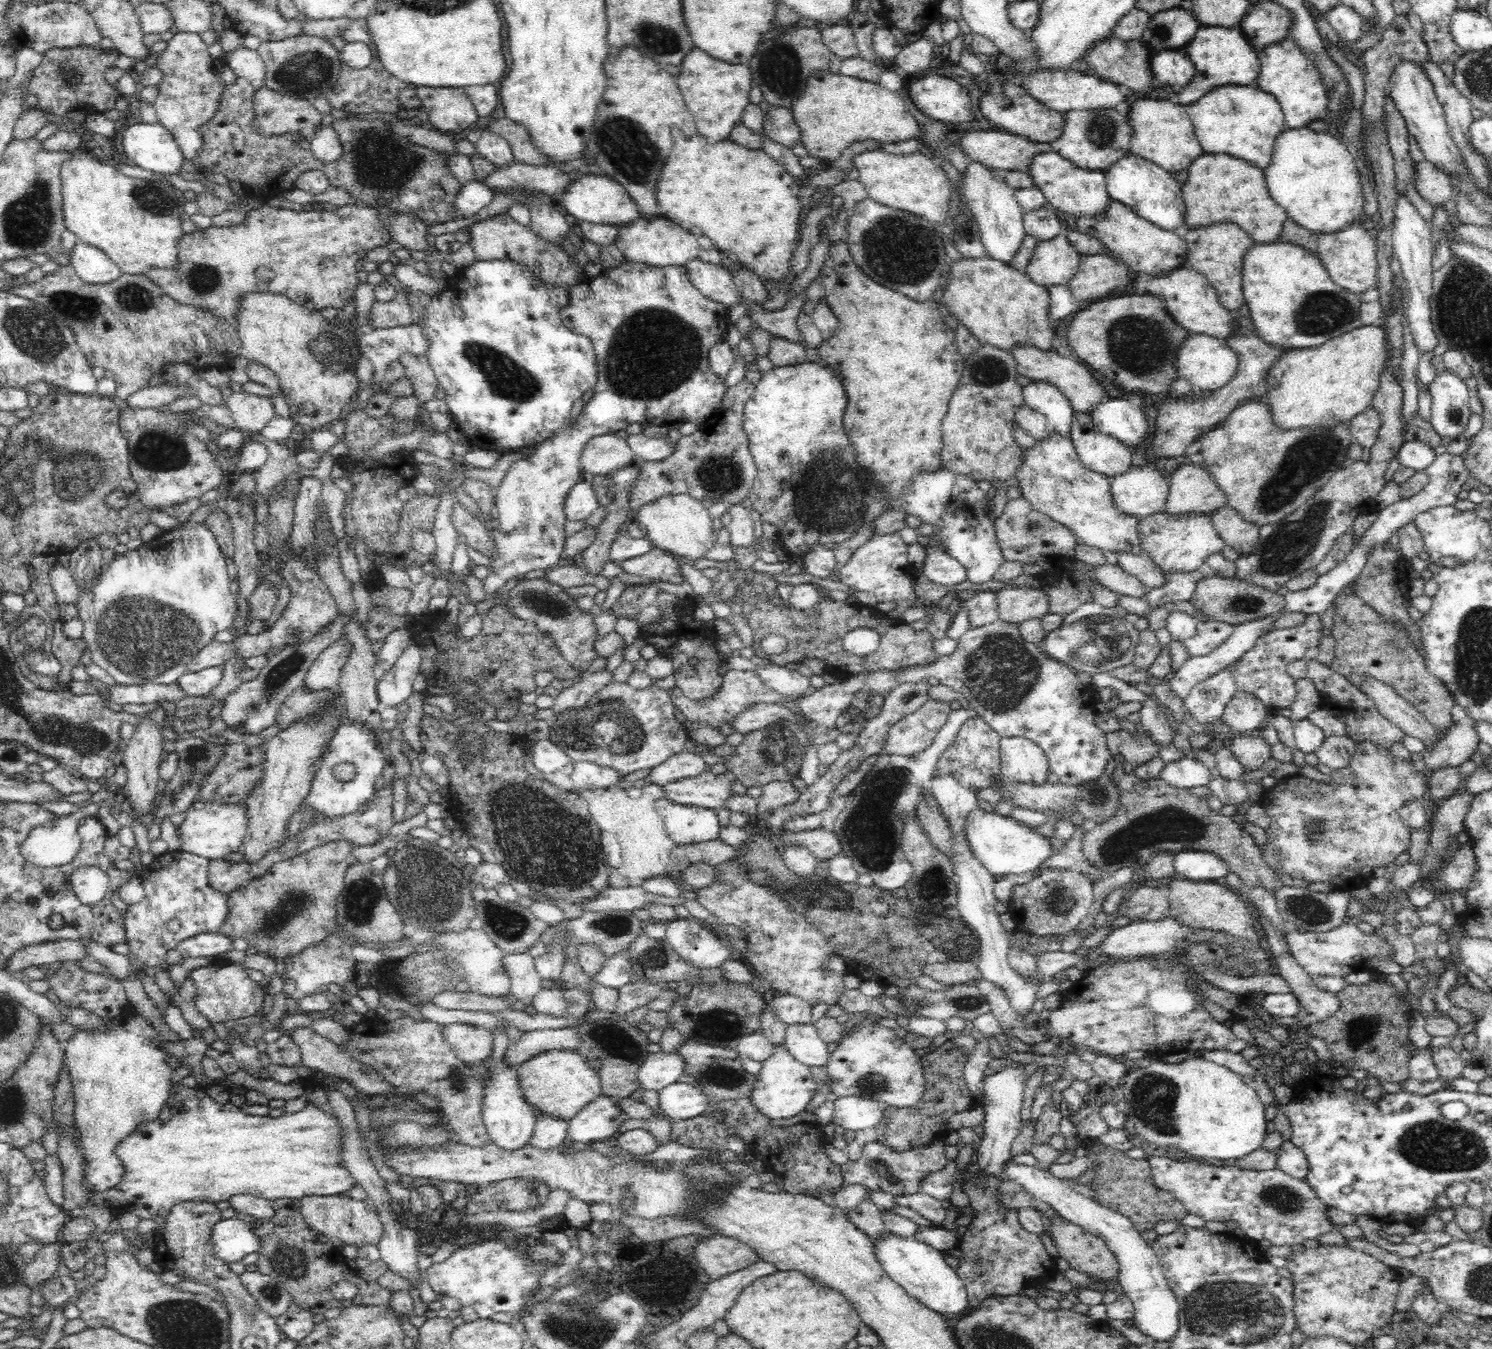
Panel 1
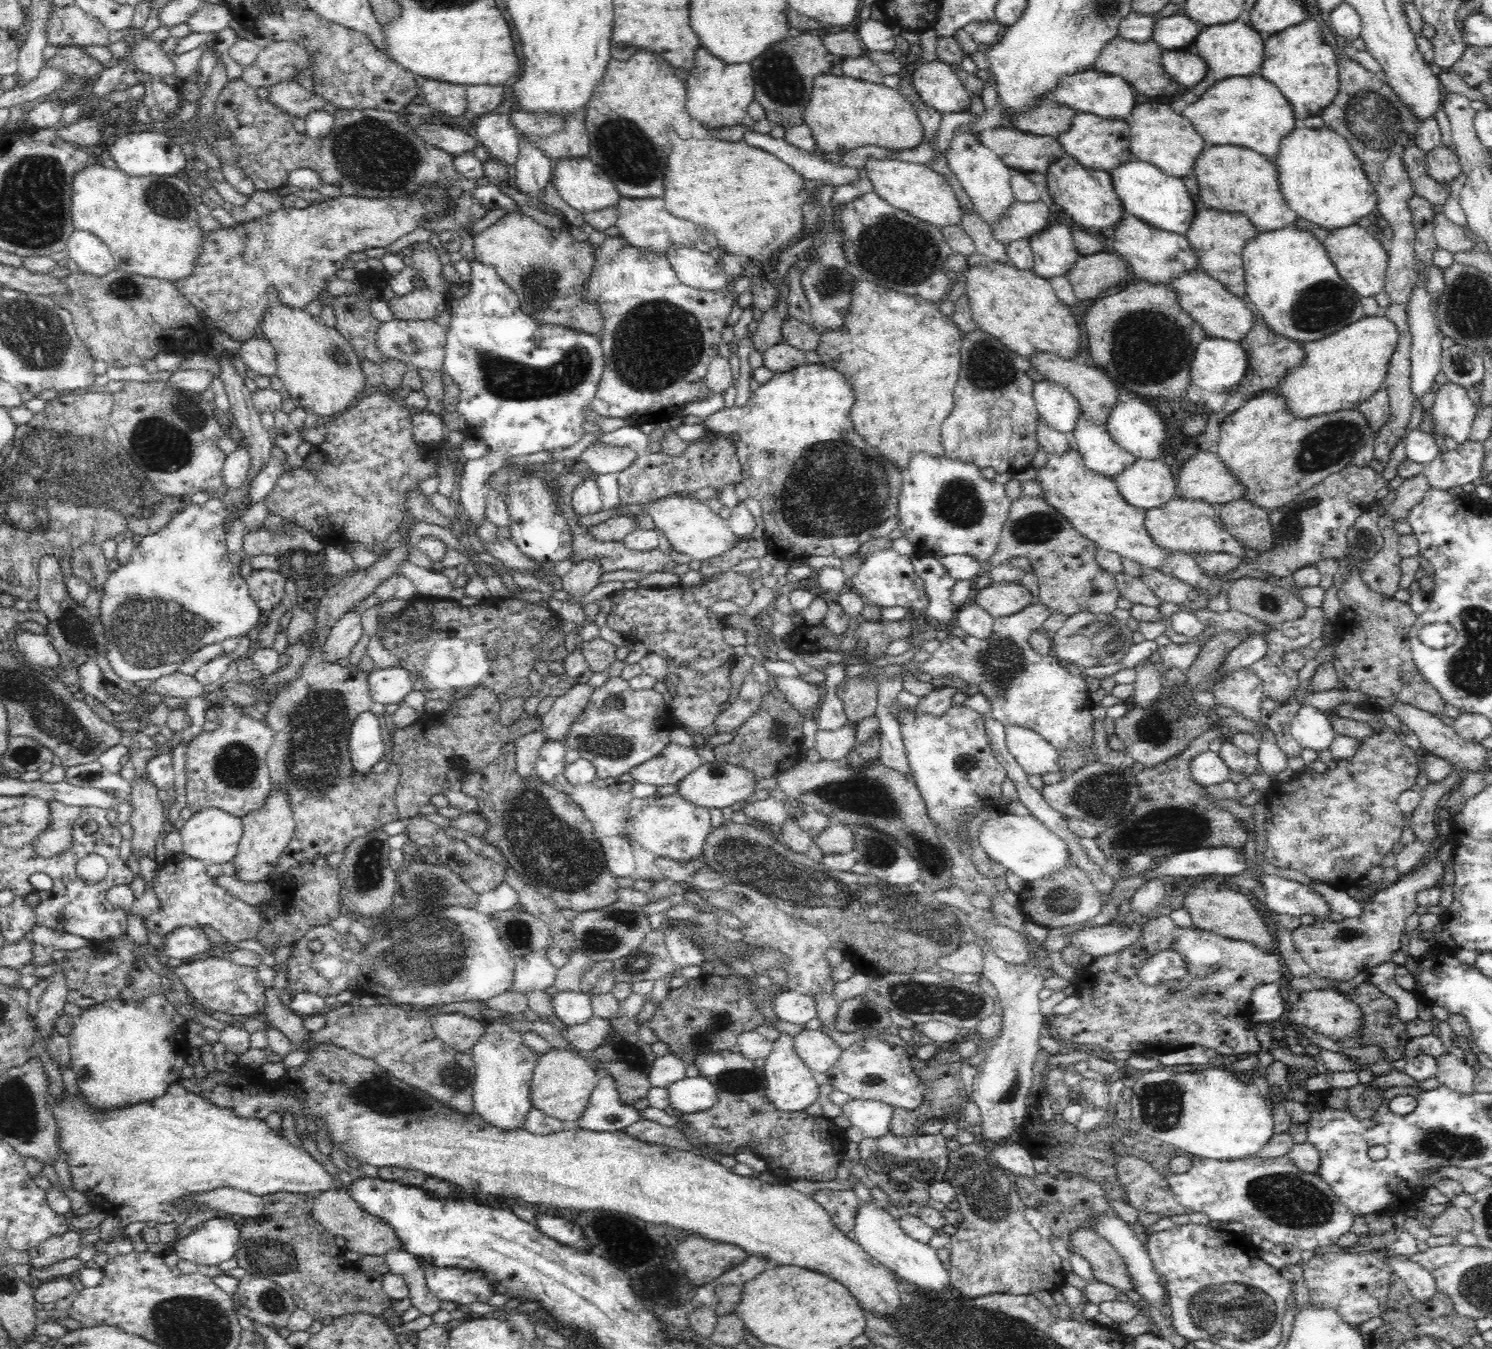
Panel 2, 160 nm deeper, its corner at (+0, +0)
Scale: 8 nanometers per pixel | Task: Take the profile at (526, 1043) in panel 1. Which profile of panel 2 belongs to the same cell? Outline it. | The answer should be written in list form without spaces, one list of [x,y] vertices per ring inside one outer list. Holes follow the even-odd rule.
[[[592,1018],[586,1024],[578,1024],[568,1027],[562,1031],[562,1035],[566,1037],[566,1041],[570,1043],[572,1050],[592,1051],[600,1048],[604,1044],[604,1040],[608,1038],[608,1034],[612,1034],[612,1023],[609,1019]]]

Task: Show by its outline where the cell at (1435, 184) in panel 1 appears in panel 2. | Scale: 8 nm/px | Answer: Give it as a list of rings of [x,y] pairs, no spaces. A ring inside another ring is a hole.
[[[1438,145],[1426,153],[1424,161],[1426,161],[1430,176],[1442,185],[1449,185],[1462,173],[1460,161],[1456,158],[1456,151],[1451,146]]]

